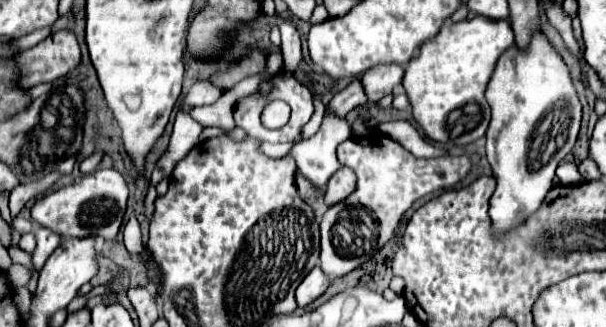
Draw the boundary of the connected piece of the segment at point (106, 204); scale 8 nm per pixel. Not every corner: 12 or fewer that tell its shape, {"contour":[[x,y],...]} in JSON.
{"contour":[[97,169],[31,207],[61,237],[115,239],[129,189]]}

